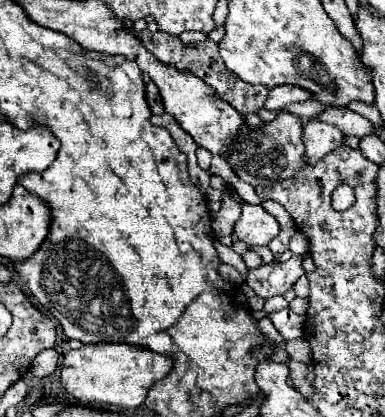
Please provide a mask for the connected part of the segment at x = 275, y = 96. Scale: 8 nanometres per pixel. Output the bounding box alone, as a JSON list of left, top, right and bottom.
[264,84,312,112]

